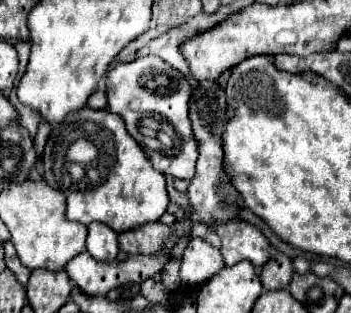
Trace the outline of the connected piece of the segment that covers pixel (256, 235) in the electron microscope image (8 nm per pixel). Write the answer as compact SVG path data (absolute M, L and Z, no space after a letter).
M231 221L221 227L213 227L221 237L221 253L225 257L225 265L235 265L239 261L251 261L255 267L263 267L271 257L271 243L267 237L251 223Z

